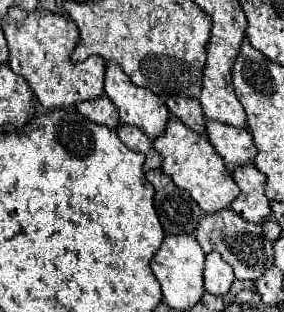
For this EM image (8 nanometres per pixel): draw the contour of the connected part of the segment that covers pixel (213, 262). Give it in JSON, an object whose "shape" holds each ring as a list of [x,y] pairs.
{"shape":[[[209,253],[205,261],[205,291],[211,295],[225,295],[235,281],[231,265],[227,265],[219,253]]]}

